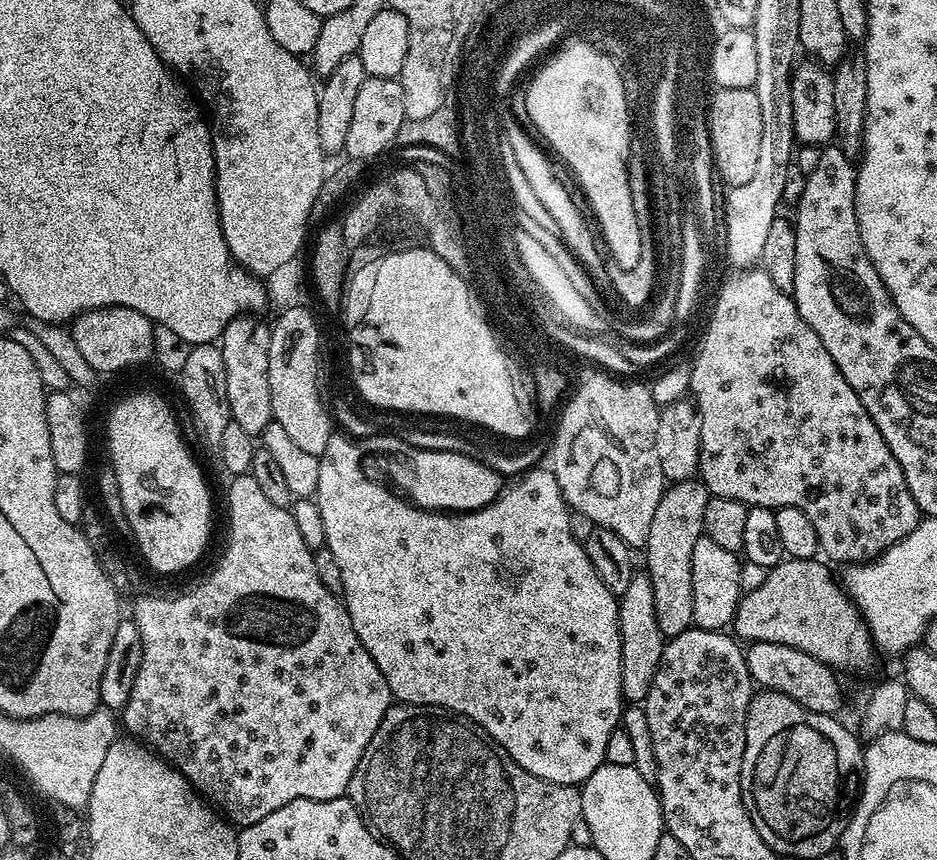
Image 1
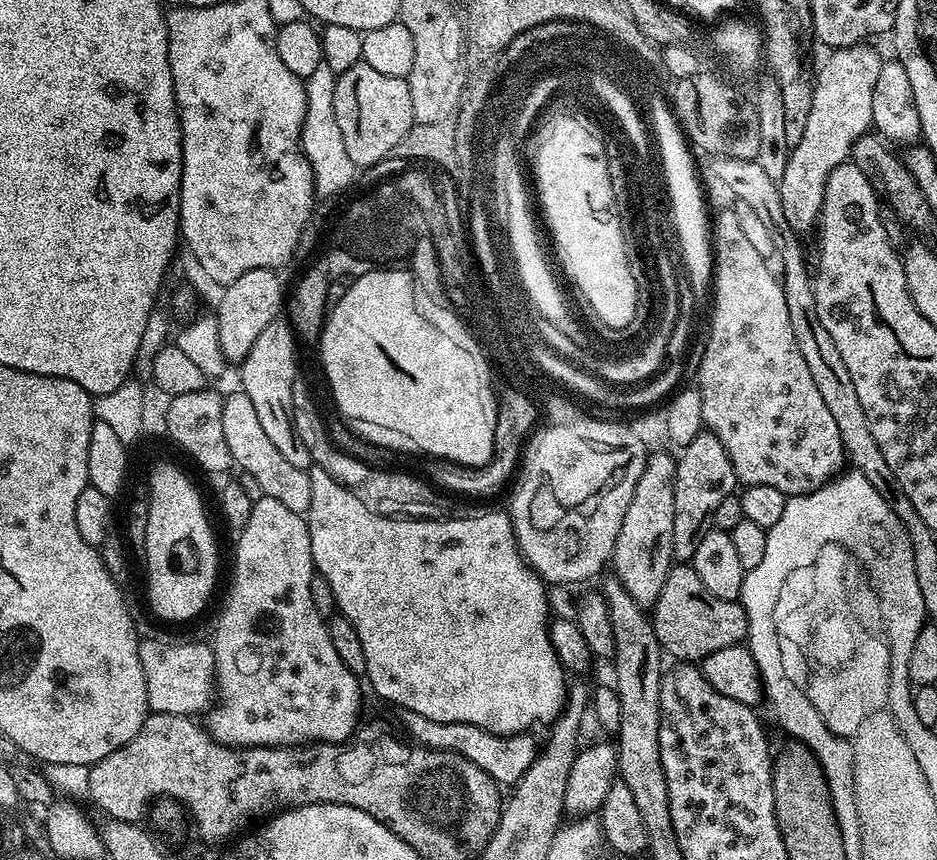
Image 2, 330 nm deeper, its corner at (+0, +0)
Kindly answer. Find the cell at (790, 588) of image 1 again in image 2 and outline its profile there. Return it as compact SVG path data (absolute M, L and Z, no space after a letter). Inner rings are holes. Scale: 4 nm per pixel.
M688 562L677 563L666 574L666 583L662 586L656 603L651 605L650 619L661 648L669 657L677 656L675 659L680 662L703 661L704 657L714 654L714 650L741 643L748 634L748 619L742 605L735 600L714 598L714 594L710 594L706 586L702 586L702 578L698 578Z

